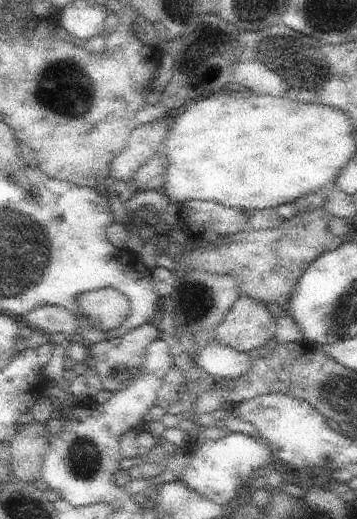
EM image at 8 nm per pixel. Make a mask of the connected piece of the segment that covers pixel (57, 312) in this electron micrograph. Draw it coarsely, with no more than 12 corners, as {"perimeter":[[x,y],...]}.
{"perimeter":[[61,306],[32,309],[20,323],[43,334],[75,333],[83,324]]}

